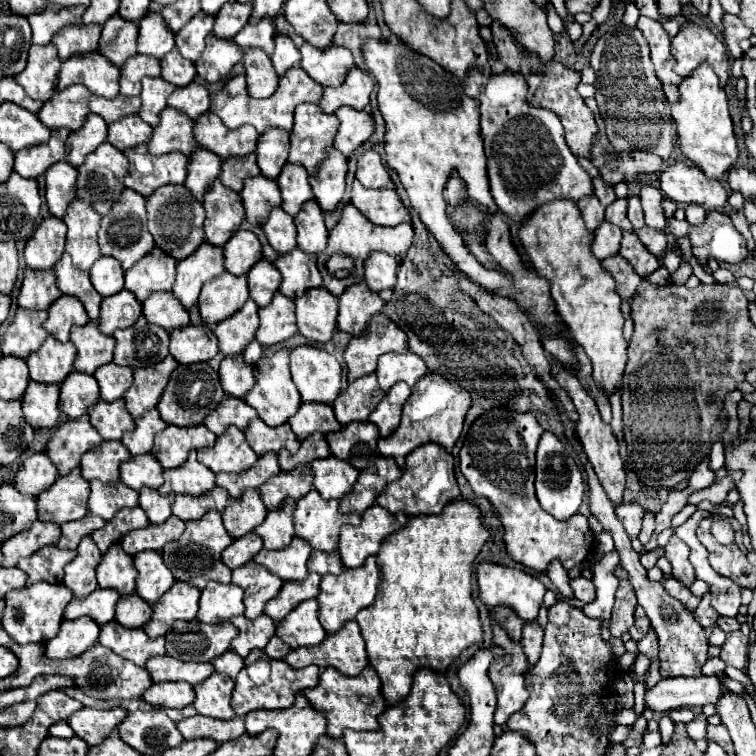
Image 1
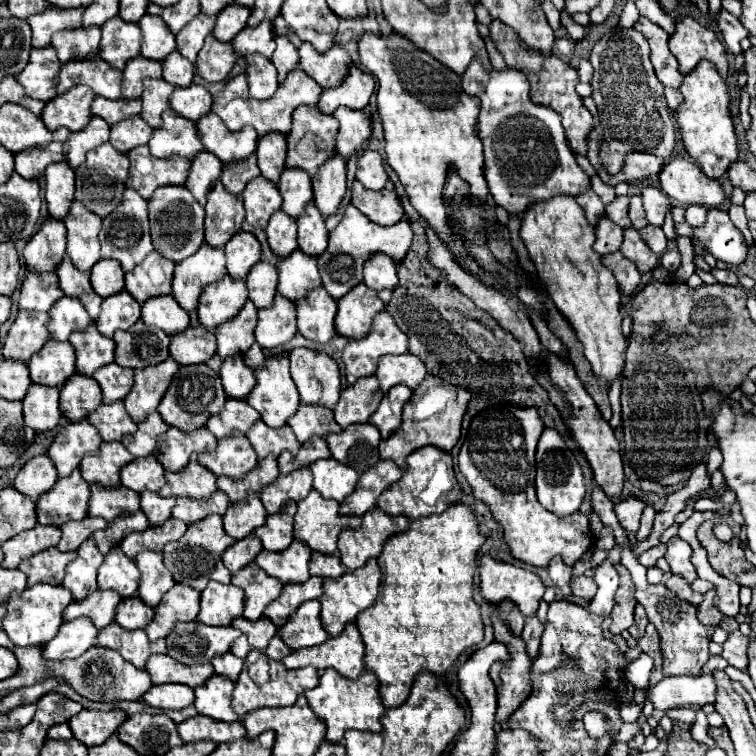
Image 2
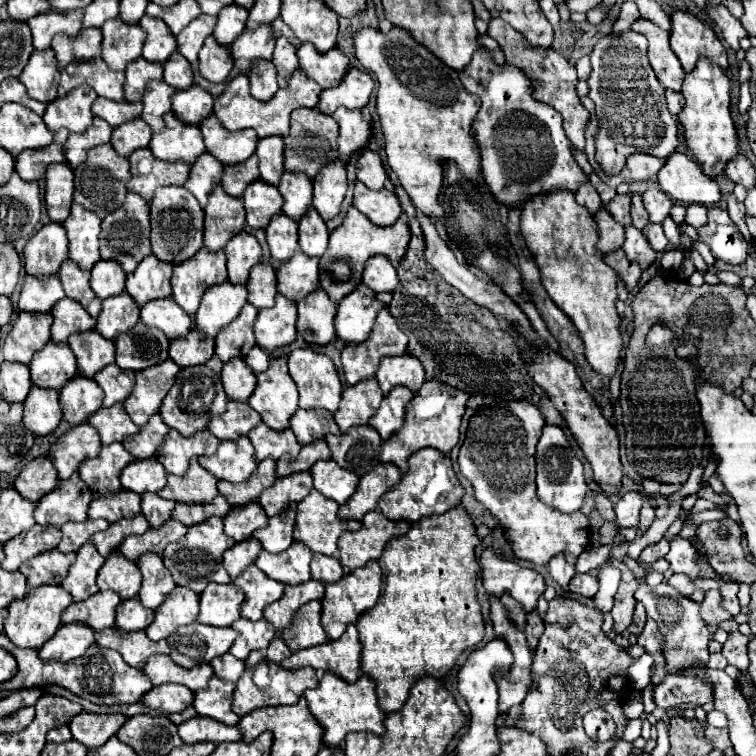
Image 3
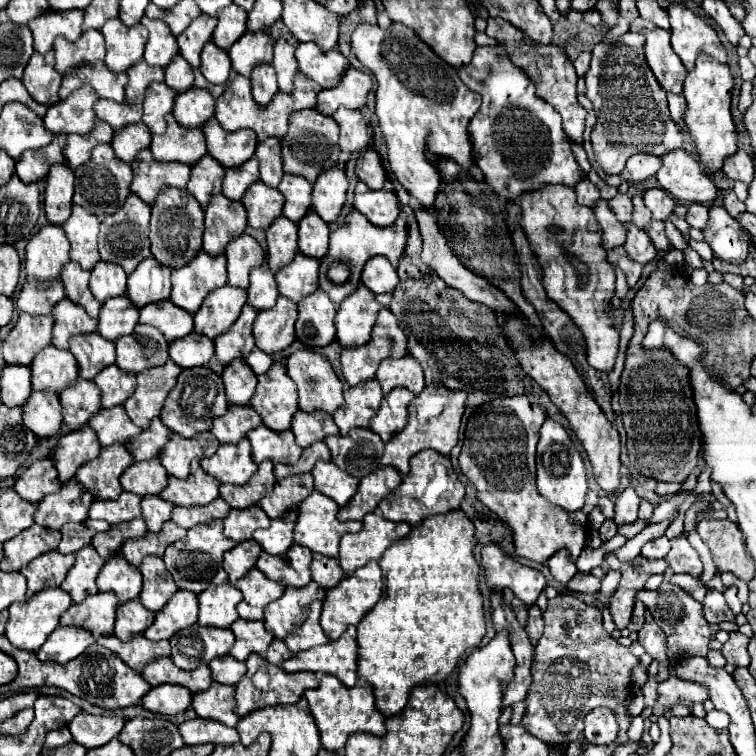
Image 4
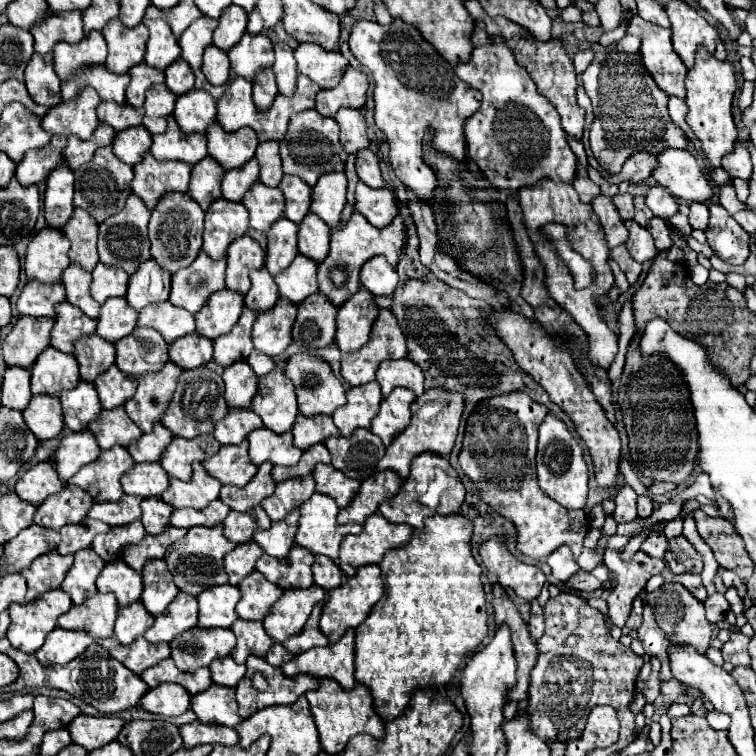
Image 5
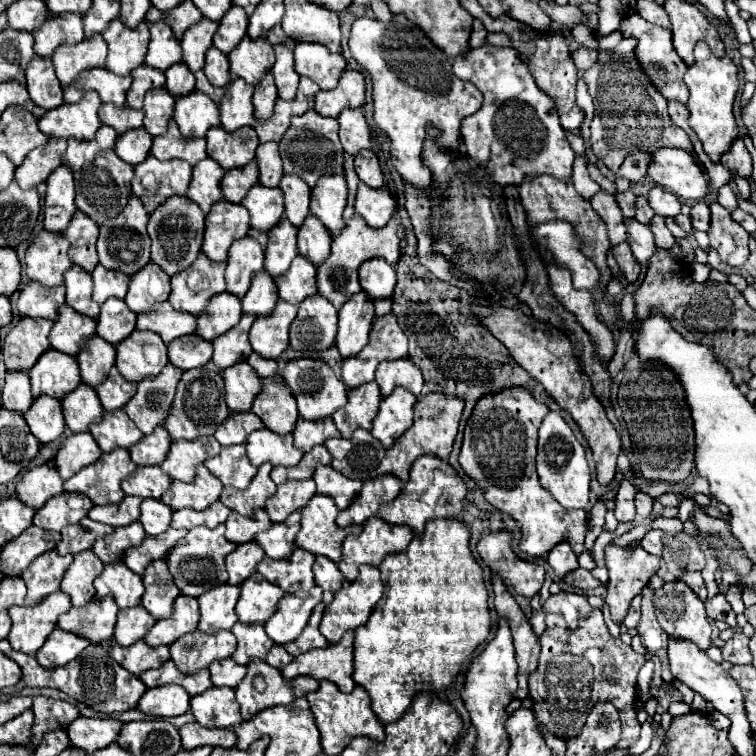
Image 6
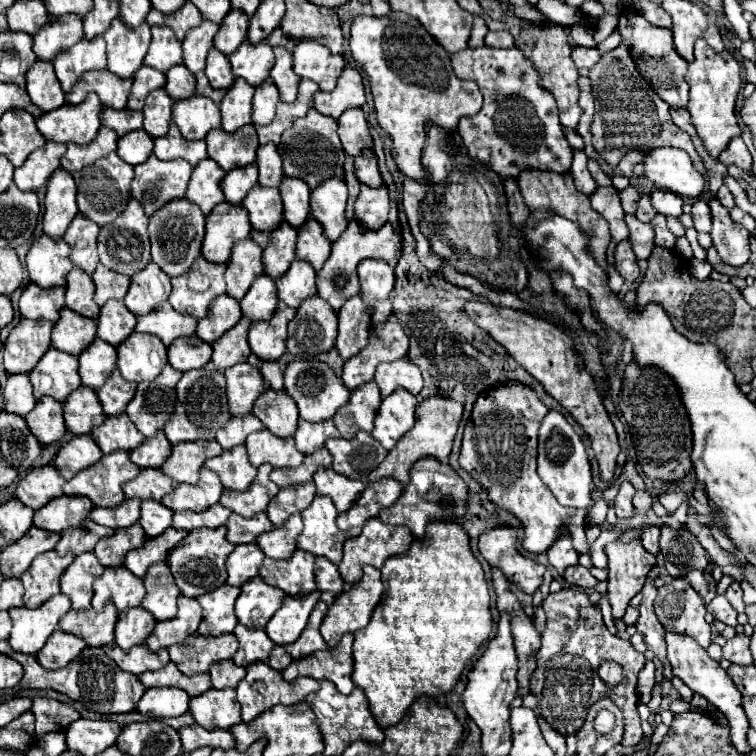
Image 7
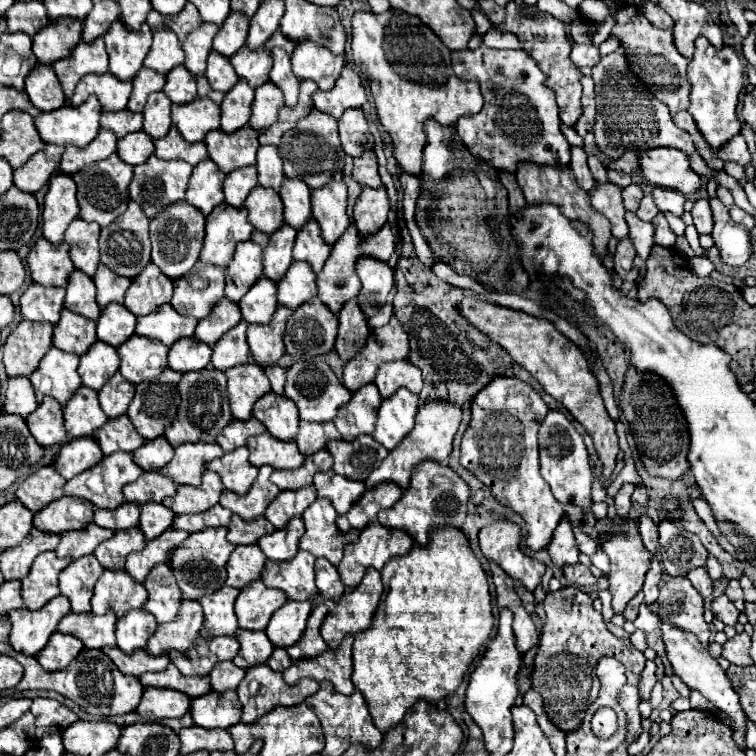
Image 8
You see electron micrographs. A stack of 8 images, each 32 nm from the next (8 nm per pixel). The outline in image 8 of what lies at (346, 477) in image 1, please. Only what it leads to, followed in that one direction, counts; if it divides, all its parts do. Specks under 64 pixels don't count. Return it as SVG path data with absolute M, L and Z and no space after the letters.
M332 470L328 472L316 472L314 476L314 486L320 498L328 498L332 500L332 506L336 508L338 514L348 512L348 508L352 508L352 504L364 494L366 486L364 482L358 480L348 480Z

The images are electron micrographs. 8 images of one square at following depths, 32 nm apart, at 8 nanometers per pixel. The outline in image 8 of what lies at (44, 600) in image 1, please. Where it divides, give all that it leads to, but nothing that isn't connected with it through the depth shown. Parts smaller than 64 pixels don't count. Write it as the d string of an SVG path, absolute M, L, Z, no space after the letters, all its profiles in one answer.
M56 596L40 610L14 610L10 612L12 632L10 632L10 646L16 652L36 656L56 630L62 616L70 612L70 602L66 596Z

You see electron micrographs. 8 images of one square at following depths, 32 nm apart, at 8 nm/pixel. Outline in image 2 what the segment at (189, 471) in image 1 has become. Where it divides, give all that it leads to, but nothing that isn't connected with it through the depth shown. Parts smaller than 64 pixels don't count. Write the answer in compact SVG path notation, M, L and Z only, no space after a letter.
M196 454L180 472L166 472L166 484L158 490L160 496L186 496L186 498L208 498L216 492L216 476L208 468L196 462Z

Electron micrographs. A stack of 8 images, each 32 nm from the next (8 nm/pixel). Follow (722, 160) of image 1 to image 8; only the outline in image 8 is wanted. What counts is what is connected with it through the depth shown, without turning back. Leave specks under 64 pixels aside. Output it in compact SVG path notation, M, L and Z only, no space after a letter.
M698 38L694 58L688 64L688 82L692 86L688 112L692 114L698 132L704 136L710 150L716 154L730 138L740 134L736 104L738 94L744 88L744 60L740 52L730 46L724 46L720 52L716 52L716 48L712 48L706 38Z

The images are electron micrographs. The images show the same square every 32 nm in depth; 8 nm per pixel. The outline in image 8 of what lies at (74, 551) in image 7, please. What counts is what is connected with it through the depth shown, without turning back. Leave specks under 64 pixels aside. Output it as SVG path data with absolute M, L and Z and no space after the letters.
M90 522L86 526L88 528L84 528L84 530L68 530L68 532L62 534L62 540L60 540L58 548L56 548L56 554L60 558L70 556L70 558L76 560L80 556L92 554L94 548L96 548L96 544L100 544L102 540L108 540L108 538L114 536L112 530L100 528L94 522Z

